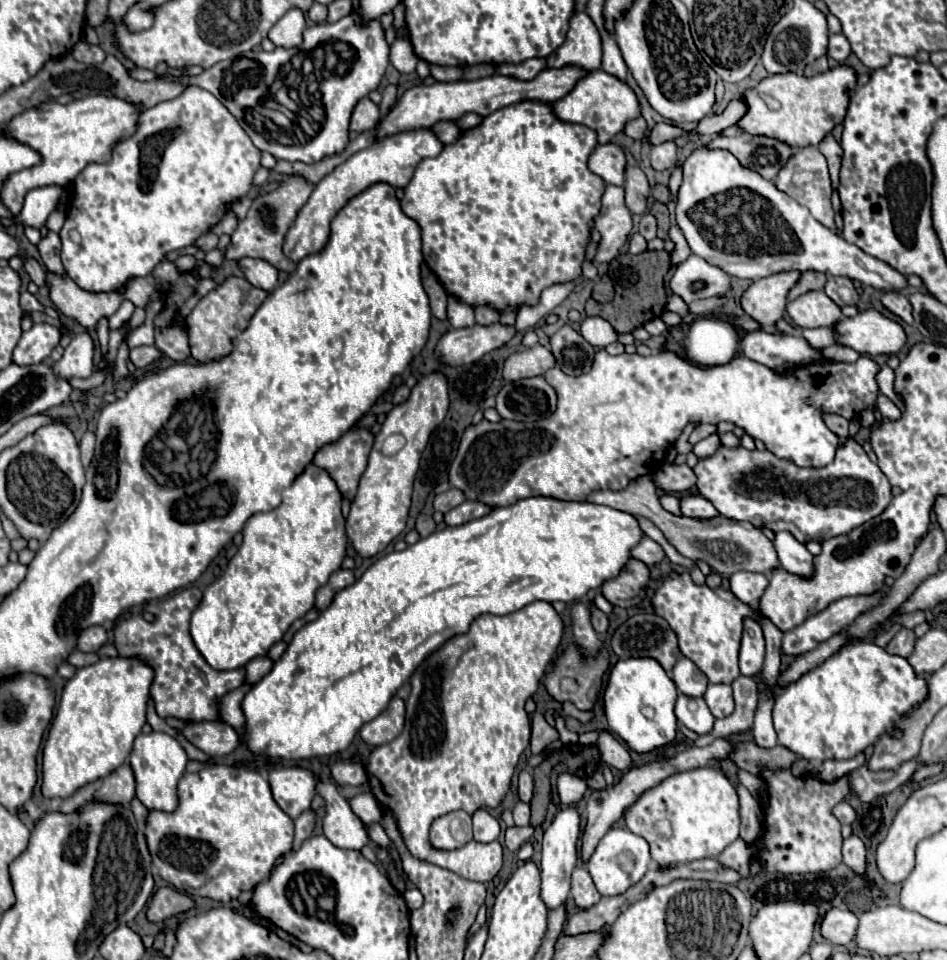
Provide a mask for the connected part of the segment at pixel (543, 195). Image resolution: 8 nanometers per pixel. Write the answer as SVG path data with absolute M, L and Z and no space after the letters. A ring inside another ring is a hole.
M519 102L513 106L501 108L501 110L493 112L491 116L483 118L481 126L463 132L463 136L455 144L445 146L439 156L421 160L415 168L411 182L403 190L401 208L409 218L413 218L419 224L421 240L423 240L423 256L429 256L429 258L425 258L425 262L437 274L443 288L449 294L457 296L459 300L463 300L471 306L487 304L501 312L507 304L513 304L513 306L537 304L543 288L557 284L557 282L571 282L571 280L579 278L581 262L585 256L585 246L589 244L589 228L593 226L593 218L599 214L601 194L605 188L605 182L599 180L599 176L595 176L587 168L587 158L595 150L595 146L597 146L597 140L595 140L595 132L591 132L591 128L583 128L581 124L559 124L559 120L555 120L555 116L551 116L551 108L547 108L547 104L543 104L543 102Z

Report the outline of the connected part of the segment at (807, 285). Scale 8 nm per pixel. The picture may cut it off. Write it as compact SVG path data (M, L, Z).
M803 272L801 274L801 280L795 284L795 288L791 288L791 292L789 292L787 298L789 300L795 300L795 298L799 298L805 292L823 290L825 282L827 282L827 276L823 272Z

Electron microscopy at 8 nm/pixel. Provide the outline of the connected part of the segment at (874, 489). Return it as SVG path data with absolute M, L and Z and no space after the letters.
M853 436L841 440L835 460L825 468L801 468L791 460L777 458L769 450L747 450L743 446L727 448L721 446L713 456L699 458L693 468L697 476L697 492L707 498L721 516L735 522L751 522L755 528L769 528L773 532L789 530L797 542L819 542L851 532L853 528L865 524L867 520L879 516L891 500L889 480L883 476L879 466L869 460L863 446L855 442Z

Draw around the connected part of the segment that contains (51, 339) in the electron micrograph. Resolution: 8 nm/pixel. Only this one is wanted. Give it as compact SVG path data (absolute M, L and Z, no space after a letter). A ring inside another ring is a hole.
M33 324L31 330L23 332L15 350L13 362L15 364L37 364L39 360L47 360L53 348L59 344L63 334L69 334L67 326L53 326L53 324Z

